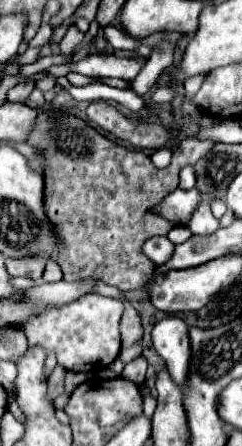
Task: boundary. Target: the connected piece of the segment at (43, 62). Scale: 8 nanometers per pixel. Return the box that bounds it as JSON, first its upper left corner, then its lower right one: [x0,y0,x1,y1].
[17,55,66,77]

